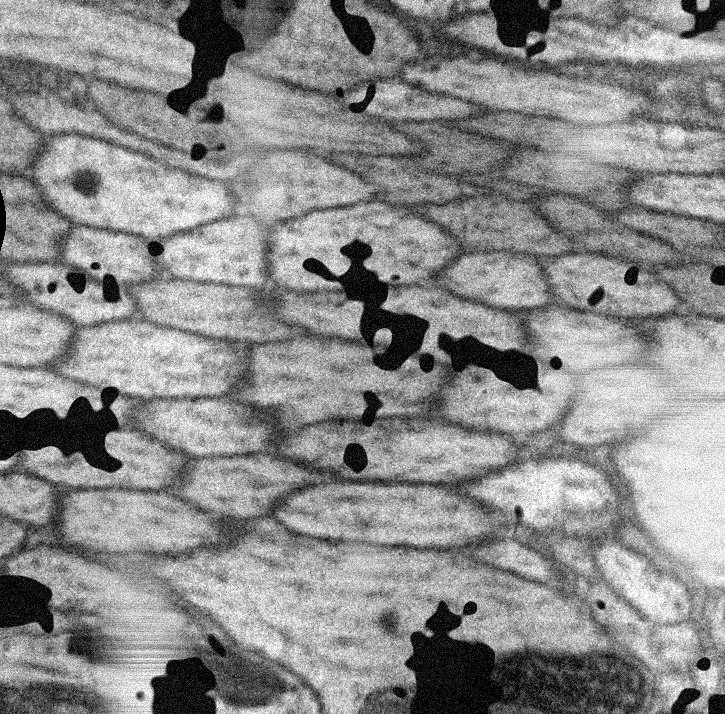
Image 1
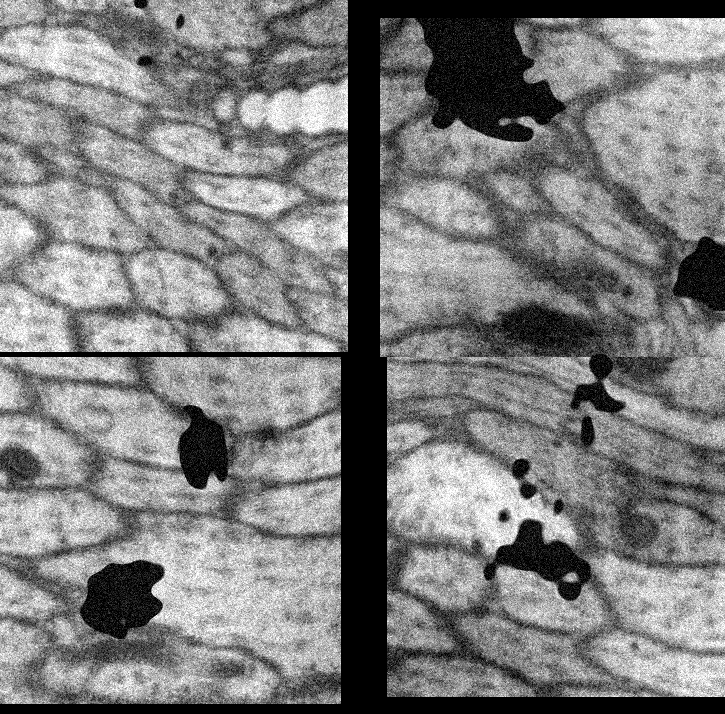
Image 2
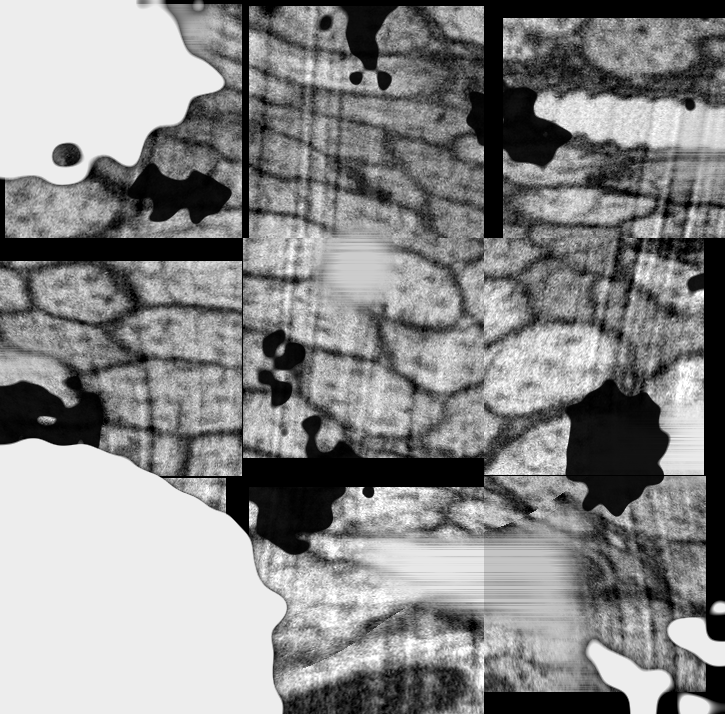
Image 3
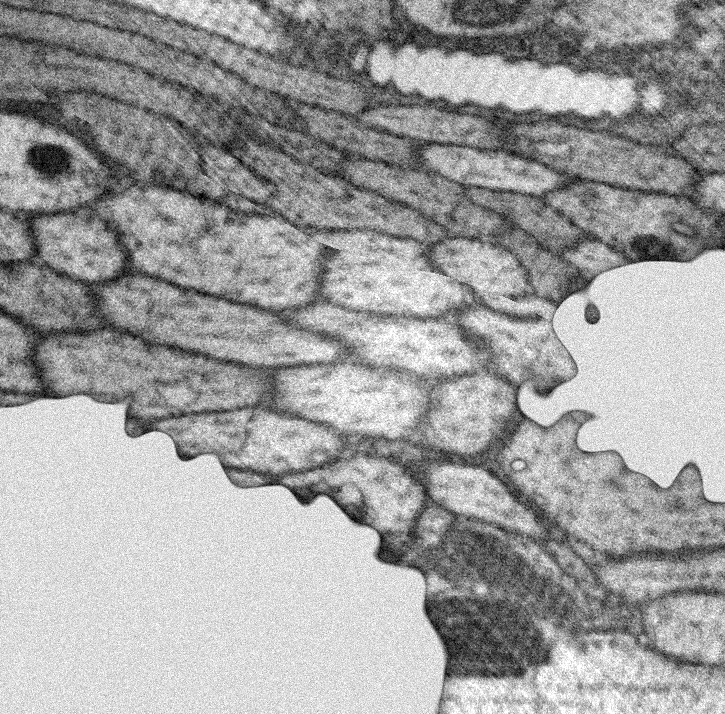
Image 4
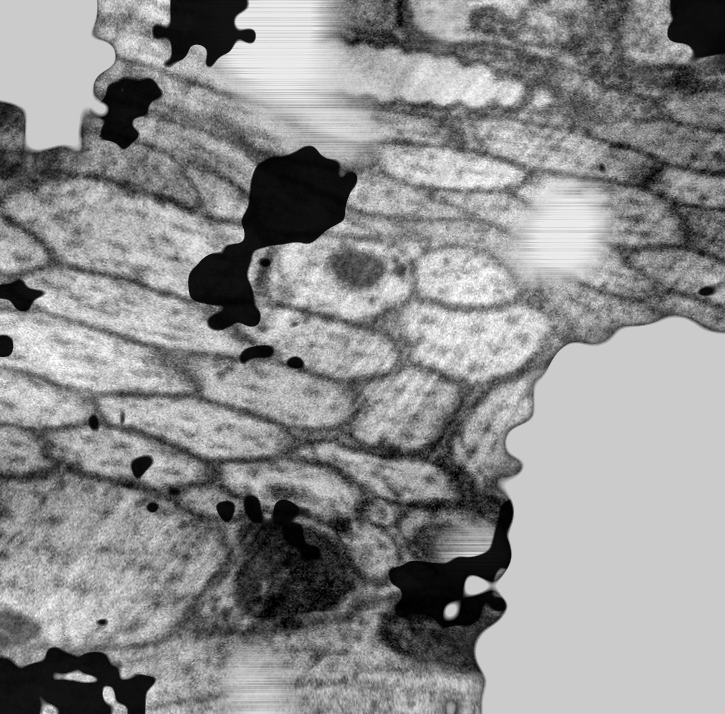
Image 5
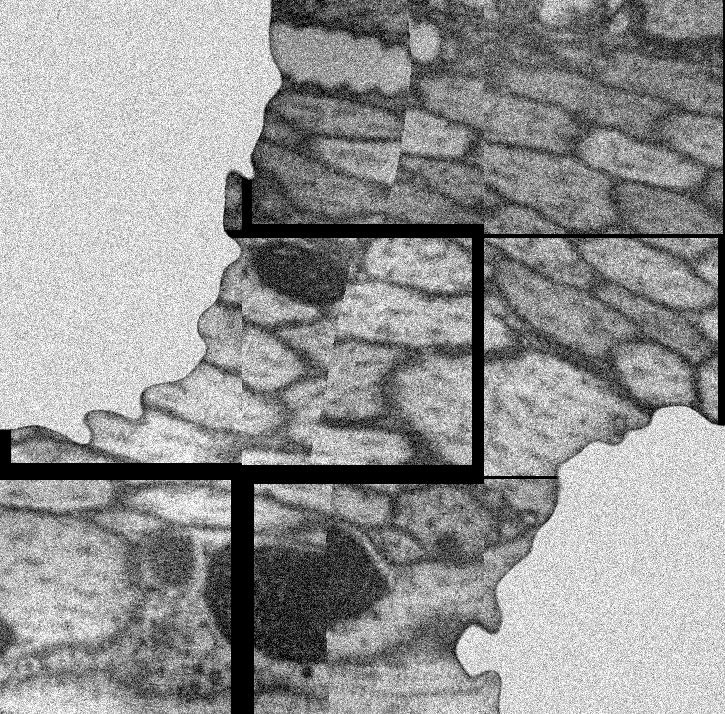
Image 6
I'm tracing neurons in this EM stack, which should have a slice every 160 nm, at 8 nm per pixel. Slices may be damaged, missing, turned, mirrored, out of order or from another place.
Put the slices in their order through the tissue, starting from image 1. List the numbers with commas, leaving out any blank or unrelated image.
1, 2, 3, 4, 5, 6

